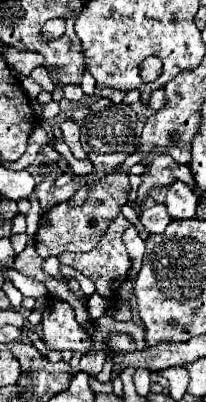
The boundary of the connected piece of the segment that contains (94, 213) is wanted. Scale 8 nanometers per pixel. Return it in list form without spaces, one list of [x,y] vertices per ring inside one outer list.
[[[112,171],[104,175],[102,181],[96,181],[90,187],[90,193],[80,207],[70,207],[68,201],[64,201],[44,211],[38,233],[34,237],[38,255],[46,259],[46,257],[58,257],[64,251],[90,251],[102,239],[108,225],[118,217],[120,209],[128,203],[128,189],[130,189],[128,177],[130,175],[126,171]]]

